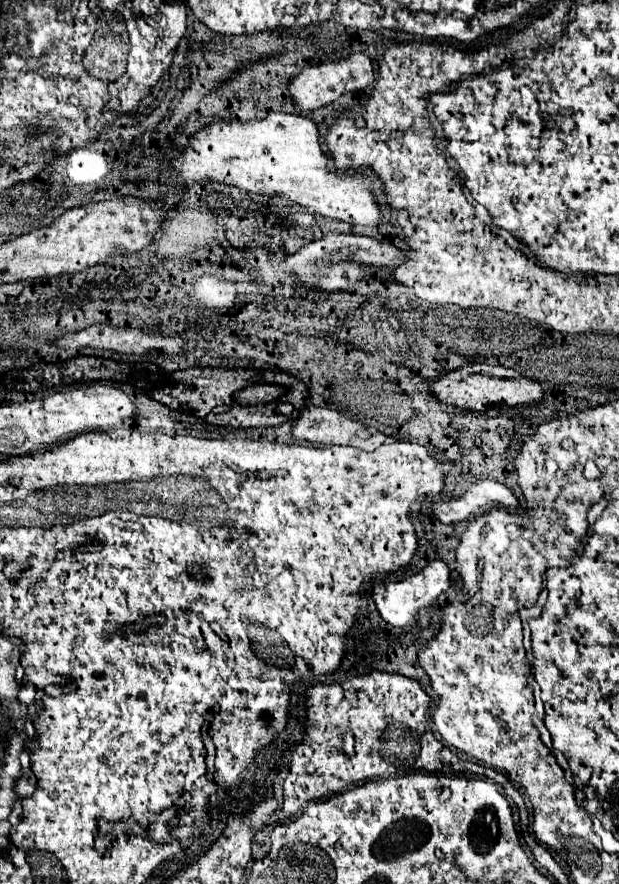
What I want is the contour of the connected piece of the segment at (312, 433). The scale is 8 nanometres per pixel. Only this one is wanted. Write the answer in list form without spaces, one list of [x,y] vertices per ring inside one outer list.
[[[304,405],[300,409],[298,419],[292,425],[292,437],[296,441],[308,441],[308,443],[320,443],[320,445],[350,445],[350,447],[356,447],[362,451],[374,451],[376,447],[380,447],[386,441],[386,437],[380,431],[362,427],[358,421],[352,421],[350,417],[346,417],[340,411],[314,407],[314,405]]]

